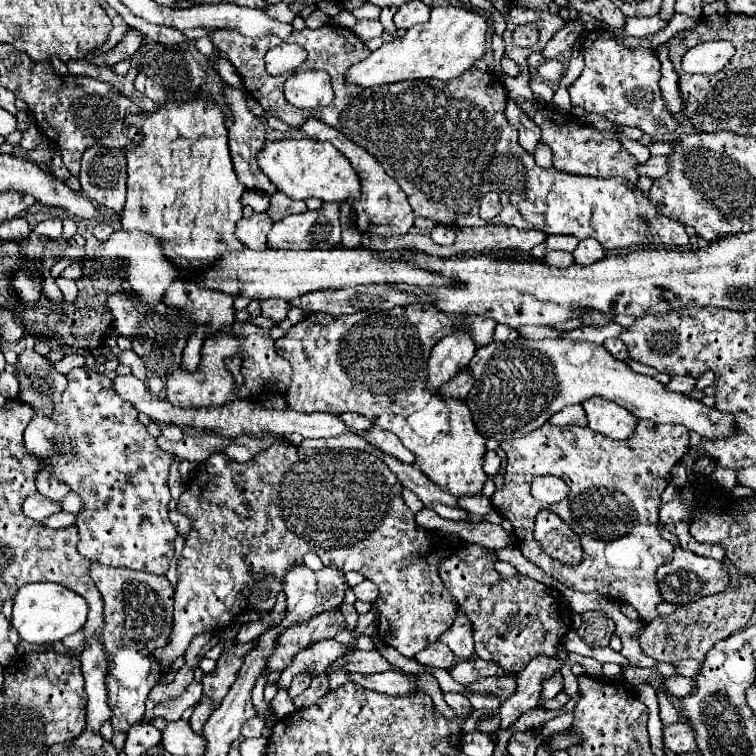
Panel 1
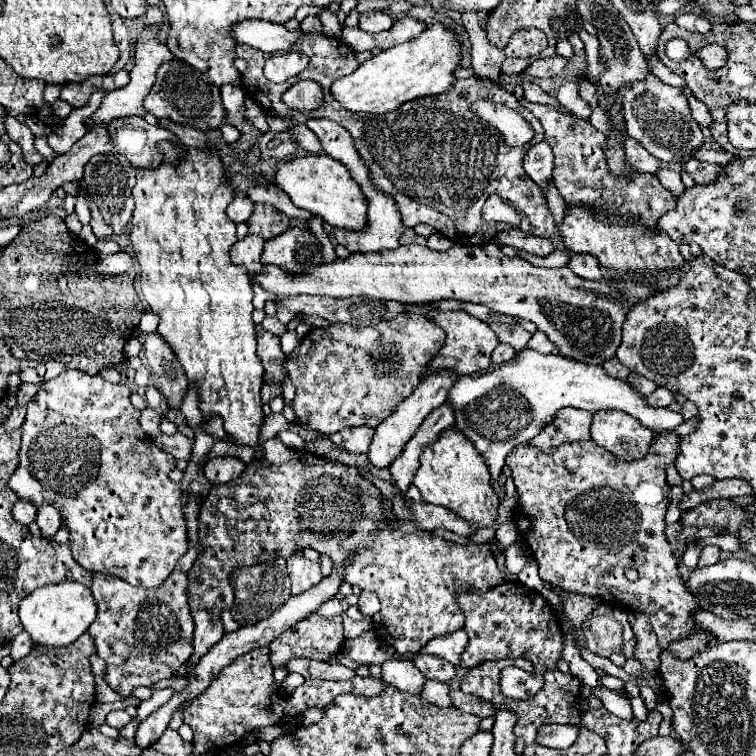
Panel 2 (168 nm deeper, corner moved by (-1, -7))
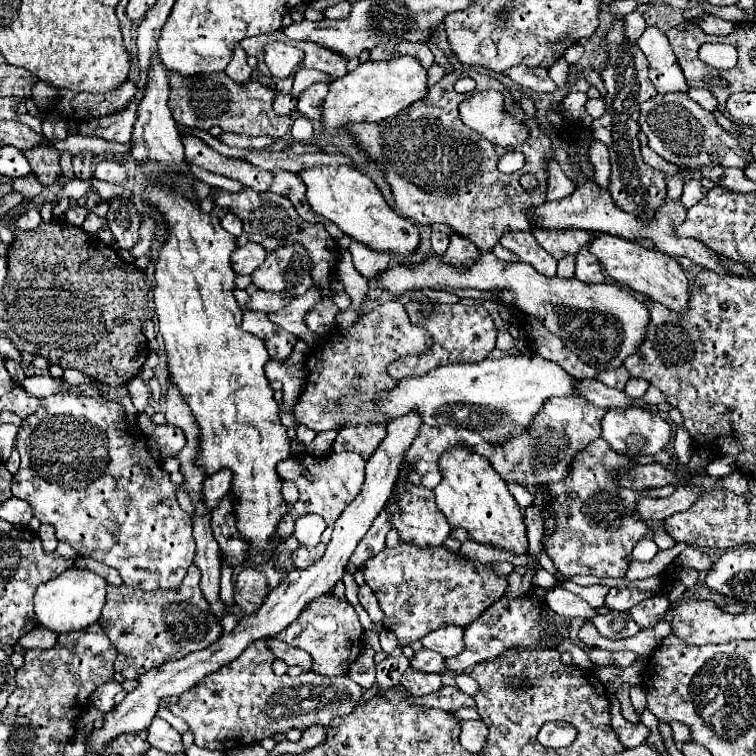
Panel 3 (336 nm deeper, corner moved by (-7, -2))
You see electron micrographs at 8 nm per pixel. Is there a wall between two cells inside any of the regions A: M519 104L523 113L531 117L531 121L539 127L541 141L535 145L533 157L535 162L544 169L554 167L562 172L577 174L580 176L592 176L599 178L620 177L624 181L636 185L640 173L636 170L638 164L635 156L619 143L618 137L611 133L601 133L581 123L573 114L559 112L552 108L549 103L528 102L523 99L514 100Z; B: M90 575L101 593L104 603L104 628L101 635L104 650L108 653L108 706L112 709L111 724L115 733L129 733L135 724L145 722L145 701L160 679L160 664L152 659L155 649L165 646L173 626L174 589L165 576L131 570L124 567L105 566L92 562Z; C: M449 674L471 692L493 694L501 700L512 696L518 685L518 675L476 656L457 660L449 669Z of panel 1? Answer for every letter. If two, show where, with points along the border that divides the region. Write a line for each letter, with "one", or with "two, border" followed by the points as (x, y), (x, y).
A: two, border (541, 140), (551, 151), (552, 166)
B: one
C: two, border (507, 673), (498, 676), (485, 676), (466, 686)

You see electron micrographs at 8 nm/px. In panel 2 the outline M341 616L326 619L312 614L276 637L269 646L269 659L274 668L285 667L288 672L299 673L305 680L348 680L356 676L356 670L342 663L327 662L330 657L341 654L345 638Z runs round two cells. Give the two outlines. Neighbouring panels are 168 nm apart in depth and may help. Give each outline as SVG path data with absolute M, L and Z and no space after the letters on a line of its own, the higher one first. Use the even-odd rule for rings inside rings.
M312 614L303 621L296 623L291 629L287 629L280 636L276 637L269 646L269 659L274 668L285 667L287 661L298 657L315 659L316 661L327 662L330 657L341 654L345 638L343 633L343 621L341 616L334 616L326 619L321 615Z
M303 657L287 661L285 668L288 672L299 673L305 680L348 680L356 676L355 669L345 667L342 663L329 663Z

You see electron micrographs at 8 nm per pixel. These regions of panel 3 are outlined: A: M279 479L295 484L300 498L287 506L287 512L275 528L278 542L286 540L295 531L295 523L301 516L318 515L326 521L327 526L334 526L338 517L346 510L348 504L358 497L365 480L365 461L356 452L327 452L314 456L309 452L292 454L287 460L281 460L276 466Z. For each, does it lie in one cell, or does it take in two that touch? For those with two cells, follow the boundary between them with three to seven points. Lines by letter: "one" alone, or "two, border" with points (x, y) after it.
A: one

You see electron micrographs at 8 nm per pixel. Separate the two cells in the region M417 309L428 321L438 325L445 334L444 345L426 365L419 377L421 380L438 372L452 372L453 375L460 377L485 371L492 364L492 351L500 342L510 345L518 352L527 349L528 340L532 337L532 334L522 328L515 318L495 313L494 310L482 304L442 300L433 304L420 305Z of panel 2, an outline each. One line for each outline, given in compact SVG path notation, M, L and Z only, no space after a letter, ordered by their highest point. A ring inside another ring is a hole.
M442 300L433 302L433 306L443 309L443 311L467 311L470 315L477 317L480 321L484 321L486 325L489 325L502 343L510 345L517 352L527 349L528 340L532 337L532 334L522 328L515 321L515 318L509 317L509 315L495 313L494 310L486 307L486 305L457 300Z
M423 304L417 309L428 321L438 325L445 334L444 345L438 351L438 354L426 365L425 370L419 377L421 380L438 372L452 372L453 375L460 377L471 373L479 373L490 367L490 364L492 364L492 351L496 349L496 346L501 341L484 321L480 321L477 317L467 313L467 311L443 311L443 309L433 306L433 304Z

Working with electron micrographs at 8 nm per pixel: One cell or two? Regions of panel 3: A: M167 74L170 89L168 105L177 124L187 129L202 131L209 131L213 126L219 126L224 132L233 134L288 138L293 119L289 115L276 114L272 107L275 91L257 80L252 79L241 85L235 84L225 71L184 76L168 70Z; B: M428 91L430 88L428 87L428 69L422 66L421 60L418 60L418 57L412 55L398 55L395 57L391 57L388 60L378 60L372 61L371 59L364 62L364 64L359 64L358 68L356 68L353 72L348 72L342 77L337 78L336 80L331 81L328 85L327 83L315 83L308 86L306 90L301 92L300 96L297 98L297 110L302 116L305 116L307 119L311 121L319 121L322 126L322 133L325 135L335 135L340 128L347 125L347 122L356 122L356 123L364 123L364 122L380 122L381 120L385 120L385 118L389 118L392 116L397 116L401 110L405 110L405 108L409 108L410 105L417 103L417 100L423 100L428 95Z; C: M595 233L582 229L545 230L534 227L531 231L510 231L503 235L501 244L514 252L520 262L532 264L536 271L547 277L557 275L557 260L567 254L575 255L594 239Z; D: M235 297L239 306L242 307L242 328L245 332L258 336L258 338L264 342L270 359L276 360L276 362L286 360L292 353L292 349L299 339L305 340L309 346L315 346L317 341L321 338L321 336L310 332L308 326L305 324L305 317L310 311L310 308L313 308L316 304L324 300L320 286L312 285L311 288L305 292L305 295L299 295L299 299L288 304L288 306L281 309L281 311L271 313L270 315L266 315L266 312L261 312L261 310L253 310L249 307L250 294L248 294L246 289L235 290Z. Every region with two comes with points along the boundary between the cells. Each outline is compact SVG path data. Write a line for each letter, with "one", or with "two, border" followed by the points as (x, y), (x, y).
A: one
B: two, border (329, 85), (323, 99), (320, 122)
C: two, border (531, 231), (537, 243), (556, 261)
D: two, border (268, 315), (272, 321), (292, 333), (298, 339)

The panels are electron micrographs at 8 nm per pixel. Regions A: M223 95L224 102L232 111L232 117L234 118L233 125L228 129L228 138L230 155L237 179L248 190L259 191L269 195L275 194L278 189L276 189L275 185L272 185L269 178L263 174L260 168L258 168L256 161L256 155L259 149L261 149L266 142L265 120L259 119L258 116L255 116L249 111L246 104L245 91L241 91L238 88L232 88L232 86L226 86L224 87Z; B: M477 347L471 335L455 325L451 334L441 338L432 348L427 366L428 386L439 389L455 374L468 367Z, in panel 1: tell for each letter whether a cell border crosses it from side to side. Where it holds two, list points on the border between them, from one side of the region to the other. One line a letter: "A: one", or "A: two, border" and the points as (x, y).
A: one
B: one

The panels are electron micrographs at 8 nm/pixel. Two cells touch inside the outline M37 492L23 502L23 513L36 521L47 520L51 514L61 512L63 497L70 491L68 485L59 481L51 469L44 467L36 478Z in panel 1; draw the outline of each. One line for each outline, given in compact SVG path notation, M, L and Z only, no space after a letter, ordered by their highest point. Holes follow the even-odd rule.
M47 467L42 468L37 474L36 486L37 491L51 501L62 501L63 497L66 497L66 494L70 491L68 485L55 478L51 469Z
M37 491L23 502L22 510L28 518L43 523L43 520L47 520L51 514L61 512L63 508L62 501L51 501Z

